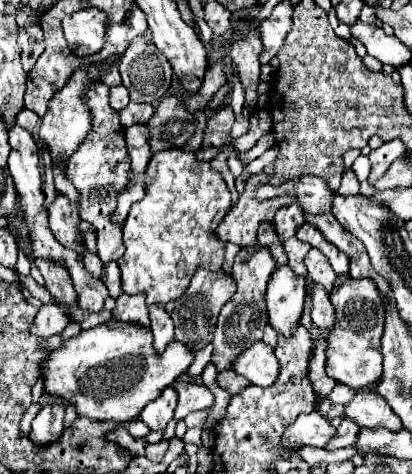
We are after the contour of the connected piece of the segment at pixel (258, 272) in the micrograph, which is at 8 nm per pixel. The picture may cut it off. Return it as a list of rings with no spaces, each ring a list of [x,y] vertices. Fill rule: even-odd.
[[[257,248],[257,252],[251,256],[249,250],[241,250],[235,256],[233,264],[233,280],[237,284],[237,292],[233,298],[221,308],[217,326],[213,332],[213,354],[211,354],[211,364],[215,364],[217,372],[229,370],[237,356],[247,350],[253,342],[259,342],[263,336],[263,328],[267,326],[267,308],[265,308],[265,288],[275,272],[277,262],[273,260],[271,252],[267,248]]]

